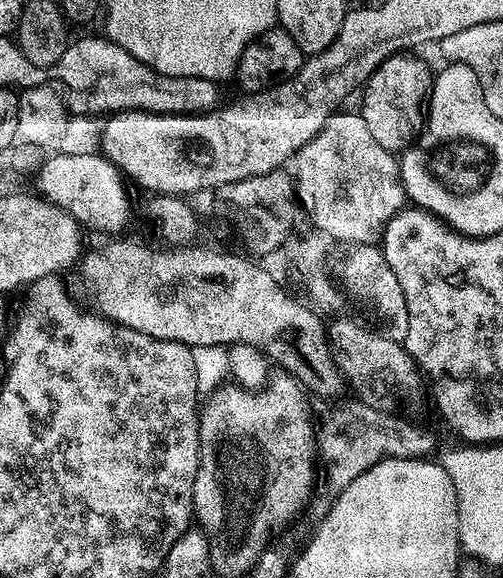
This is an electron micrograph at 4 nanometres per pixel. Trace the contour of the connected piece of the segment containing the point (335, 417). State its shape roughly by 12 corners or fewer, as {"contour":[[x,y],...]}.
{"contour":[[351,400],[321,423],[331,491],[386,458],[425,458],[426,426]]}

